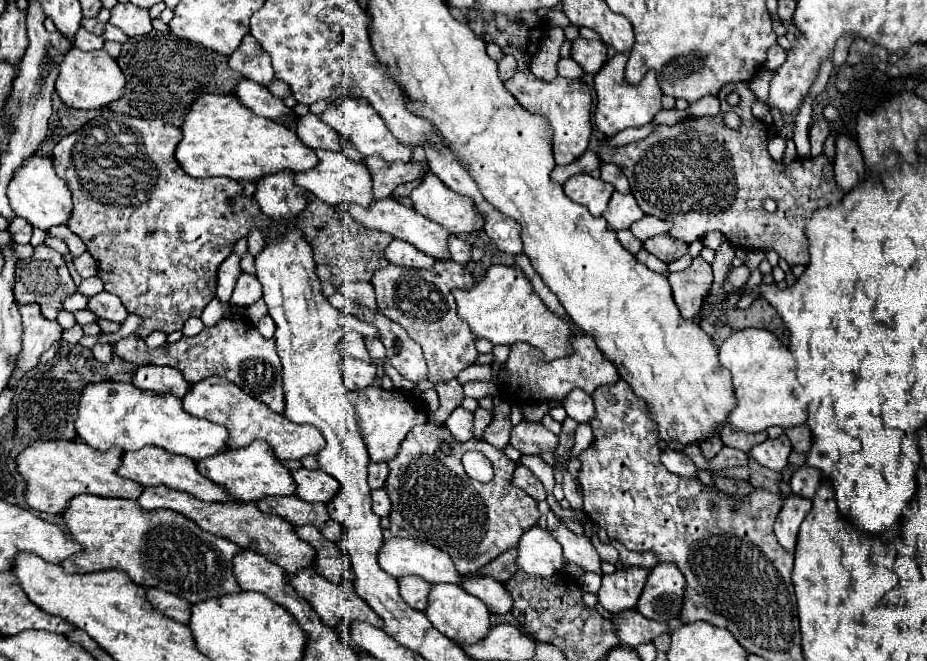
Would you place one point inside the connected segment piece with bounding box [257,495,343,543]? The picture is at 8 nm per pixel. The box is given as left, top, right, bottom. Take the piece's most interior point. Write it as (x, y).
(296, 511)

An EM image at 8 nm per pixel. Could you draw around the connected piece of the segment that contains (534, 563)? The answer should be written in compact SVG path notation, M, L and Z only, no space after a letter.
M539 525L523 533L517 551L519 551L517 567L529 575L549 577L561 571L565 563L561 545L553 539L553 535L547 529Z

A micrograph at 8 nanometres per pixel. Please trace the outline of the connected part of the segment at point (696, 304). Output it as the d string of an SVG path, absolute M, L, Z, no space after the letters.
M695 257L693 263L677 273L667 275L673 291L673 299L685 319L697 317L705 297L709 295L713 273L711 265L703 261L703 257Z

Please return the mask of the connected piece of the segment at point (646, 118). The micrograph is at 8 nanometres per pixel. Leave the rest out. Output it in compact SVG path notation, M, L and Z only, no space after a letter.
M617 53L613 55L595 75L595 93L597 93L597 109L595 109L595 125L597 129L607 135L613 137L619 131L627 129L627 127L643 127L647 123L653 121L653 117L661 111L661 87L655 79L655 71L649 71L641 83L631 85L625 81L625 63L627 63L629 53Z

